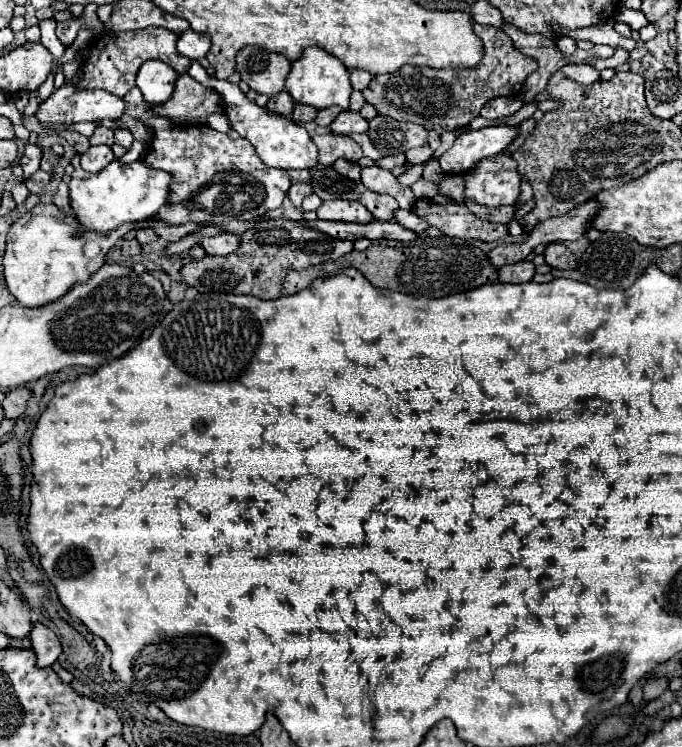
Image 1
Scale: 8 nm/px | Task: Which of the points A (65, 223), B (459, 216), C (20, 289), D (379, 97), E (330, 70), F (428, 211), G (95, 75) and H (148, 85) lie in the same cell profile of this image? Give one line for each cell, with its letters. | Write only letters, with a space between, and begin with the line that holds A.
A C
B F
D
E
G
H

